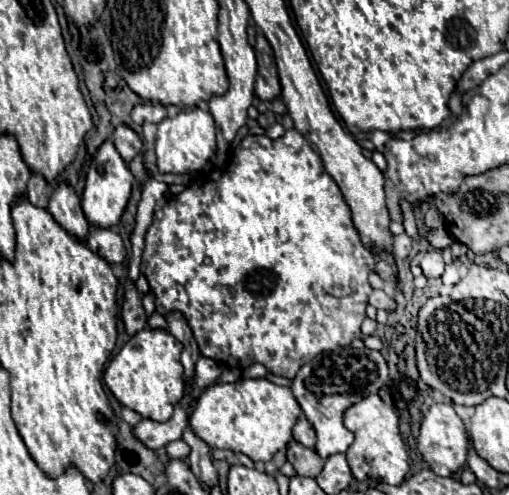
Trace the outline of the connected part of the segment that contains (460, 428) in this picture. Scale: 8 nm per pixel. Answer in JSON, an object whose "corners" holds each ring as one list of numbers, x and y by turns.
{"corners":[[432,404,428,414,422,420,420,436,418,436,418,450,422,452,422,458,428,462,430,470,438,476,454,476,458,474,466,464,466,452,468,452,468,434,464,428,464,422,456,414,456,410,450,404]]}

